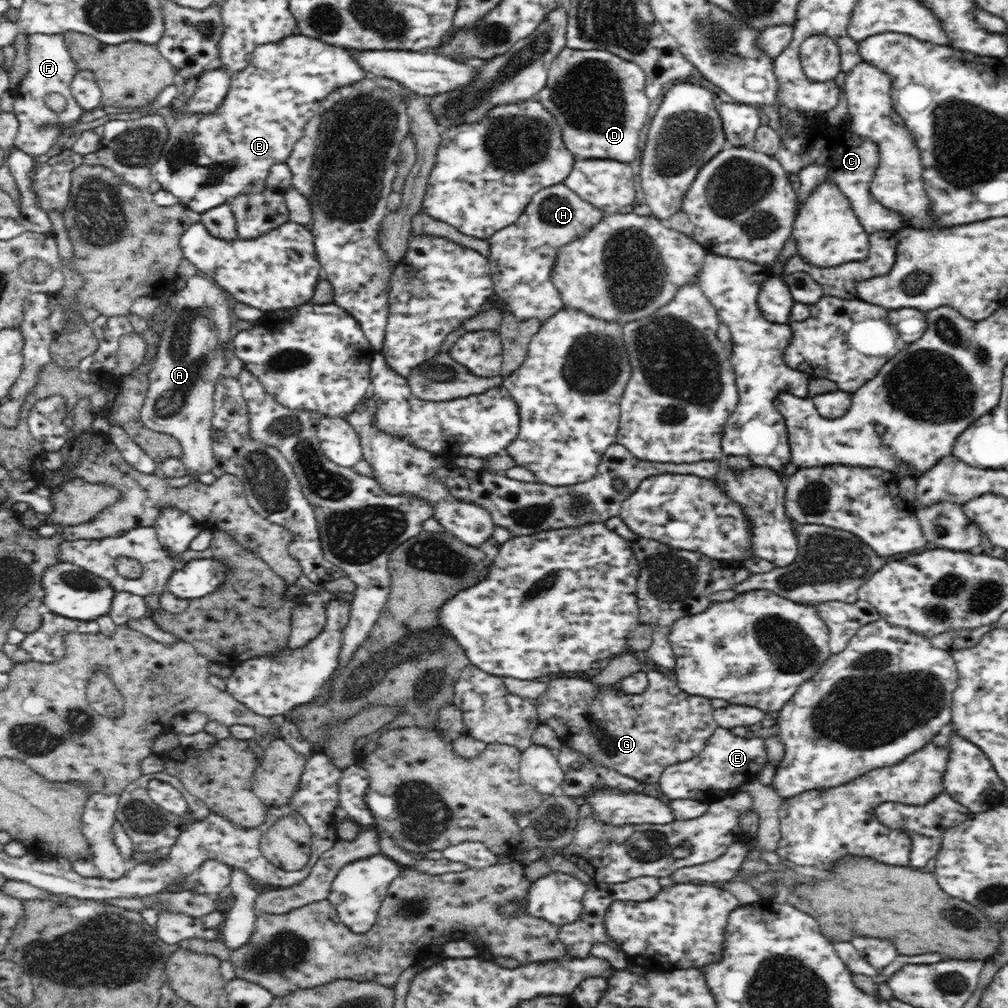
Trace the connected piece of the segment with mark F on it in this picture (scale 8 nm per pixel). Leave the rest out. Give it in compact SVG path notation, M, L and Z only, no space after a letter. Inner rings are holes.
M40 34L29 36L28 40L28 68L23 79L20 80L18 92L20 95L14 98L13 113L19 120L19 130L15 138L15 146L22 149L30 156L42 156L48 154L48 150L54 146L58 134L72 125L74 120L80 121L87 117L87 113L79 108L72 97L70 81L77 74L77 69L66 47L63 34ZM50 94L59 94L67 101L64 112L52 112L44 102L44 98Z

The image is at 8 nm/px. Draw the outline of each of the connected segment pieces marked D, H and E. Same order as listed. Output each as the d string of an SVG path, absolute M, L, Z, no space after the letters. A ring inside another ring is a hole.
M564 48L550 64L544 89L536 99L547 108L562 129L566 148L580 159L608 159L629 163L638 158L638 136L648 120L650 100L645 94L646 75L636 65L599 49Z
M558 183L538 191L514 224L495 231L489 238L491 254L489 261L491 262L494 292L503 298L508 311L520 320L539 318L545 321L563 309L560 293L551 281L556 250L588 232L592 226L600 222L600 218L604 218L604 215L602 209L596 208L587 200L580 198L571 188L568 188L568 185Z
M719 726L698 756L666 767L659 784L662 792L672 800L690 799L712 804L736 795L744 783L757 780L756 772L764 766L764 762L767 762L764 738L734 736L728 729Z

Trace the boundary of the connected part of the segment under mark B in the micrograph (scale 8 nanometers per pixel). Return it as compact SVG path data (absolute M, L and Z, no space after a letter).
M294 33L272 44L257 47L248 67L232 74L230 90L222 108L212 115L178 115L168 125L169 135L157 161L152 165L153 180L172 193L180 203L194 212L206 212L220 206L236 194L260 192L270 168L286 163L304 127L317 114L320 104L332 92L366 77L366 69L358 65L351 50Z

